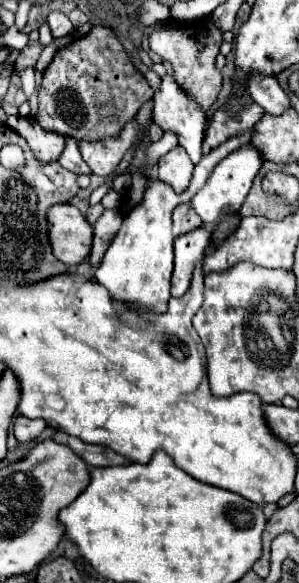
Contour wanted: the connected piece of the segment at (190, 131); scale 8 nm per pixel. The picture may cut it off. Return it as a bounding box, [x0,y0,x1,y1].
[154,73,206,163]

